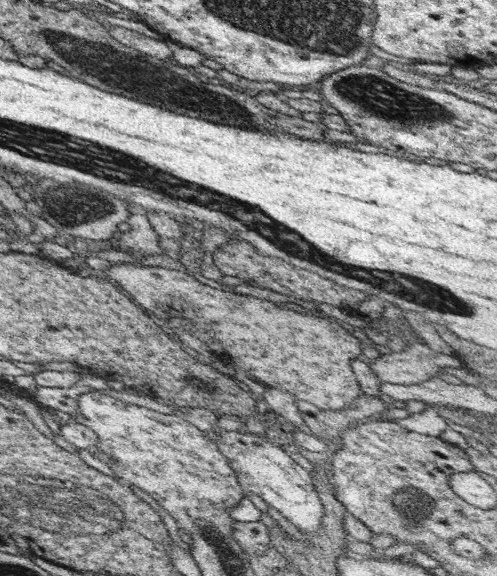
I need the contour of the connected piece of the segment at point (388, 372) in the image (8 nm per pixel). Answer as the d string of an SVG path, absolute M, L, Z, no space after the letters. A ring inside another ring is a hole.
M410 344L406 352L395 353L394 358L386 360L386 362L377 362L376 371L382 383L390 384L416 384L426 382L434 376L439 376L440 372L444 372L444 368L462 368L462 362L458 362L452 356L440 354L430 350L426 344Z

